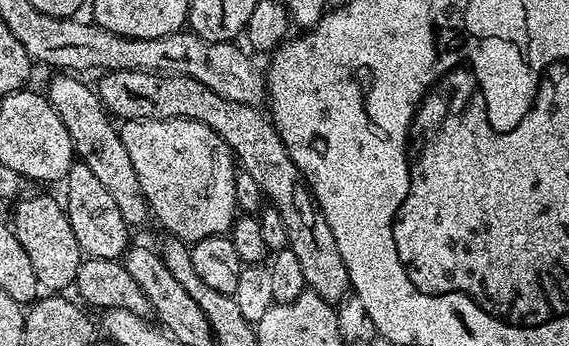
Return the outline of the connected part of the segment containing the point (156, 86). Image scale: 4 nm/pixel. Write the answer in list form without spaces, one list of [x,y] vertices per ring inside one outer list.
[[[121,70],[120,72],[103,72],[100,75],[97,91],[103,107],[112,117],[120,121],[128,120],[200,120],[209,130],[213,130],[224,140],[235,154],[238,167],[244,172],[253,174],[257,186],[261,186],[264,197],[279,211],[281,219],[285,221],[285,234],[287,235],[287,247],[297,254],[302,272],[305,273],[305,282],[310,291],[316,292],[321,298],[332,302],[342,301],[348,295],[351,283],[349,274],[345,270],[345,262],[341,262],[341,254],[337,250],[337,242],[333,238],[333,230],[329,230],[329,222],[325,222],[325,214],[321,214],[319,203],[311,188],[307,185],[307,179],[297,170],[297,162],[289,156],[289,150],[285,142],[281,142],[279,132],[266,115],[259,113],[260,109],[254,104],[245,102],[233,102],[229,98],[221,98],[209,86],[201,86],[193,78],[184,76],[162,76],[159,72],[138,72],[137,70]]]

